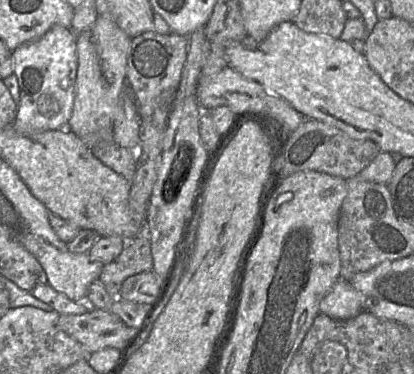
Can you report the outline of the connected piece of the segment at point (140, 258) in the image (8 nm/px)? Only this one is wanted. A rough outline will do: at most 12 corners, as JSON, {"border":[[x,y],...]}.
{"border":[[150,231],[127,240],[99,279],[117,297],[125,279],[152,270]]}

